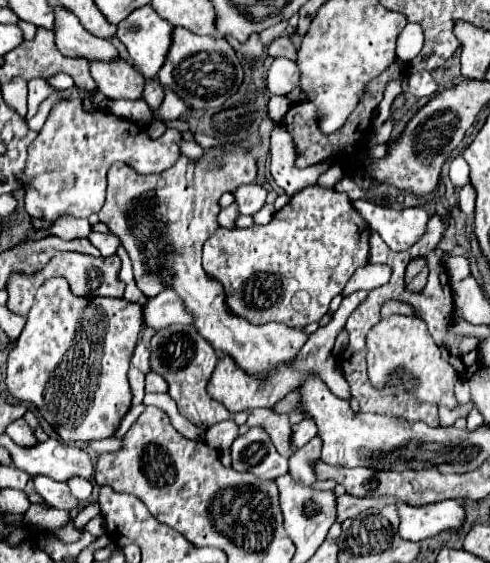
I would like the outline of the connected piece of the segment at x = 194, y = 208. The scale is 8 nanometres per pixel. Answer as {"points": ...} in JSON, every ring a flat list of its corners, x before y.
{"points":[[221,142,209,152,203,152,199,160,191,160,187,156,179,156,179,160,161,174,137,174,131,166,117,162,109,168,107,174,107,200,99,210,99,222,107,224,109,232,113,232,123,248,127,250,133,262,133,274,137,288,147,296,157,296,163,288,171,286,177,294,185,300,185,306,195,316,195,328,199,334,221,354,231,356,243,370,253,372,253,376,269,376,273,368,283,362,293,362,297,352,303,348,305,340,309,338,303,330,289,328,285,324,263,324,255,326,249,324,245,318,231,314,225,306,223,288,219,282,209,278,201,266,201,250,205,240,219,228,217,214,219,214,219,198,223,192,233,192,243,182,255,182,257,178,257,160,249,154,245,142]]}

